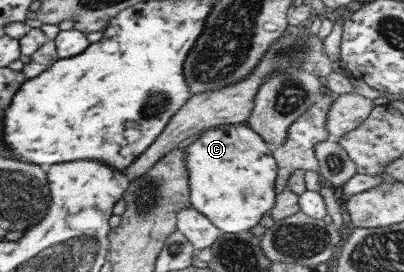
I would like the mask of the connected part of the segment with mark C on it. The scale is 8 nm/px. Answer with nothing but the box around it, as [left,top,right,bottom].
[184,123,276,233]

